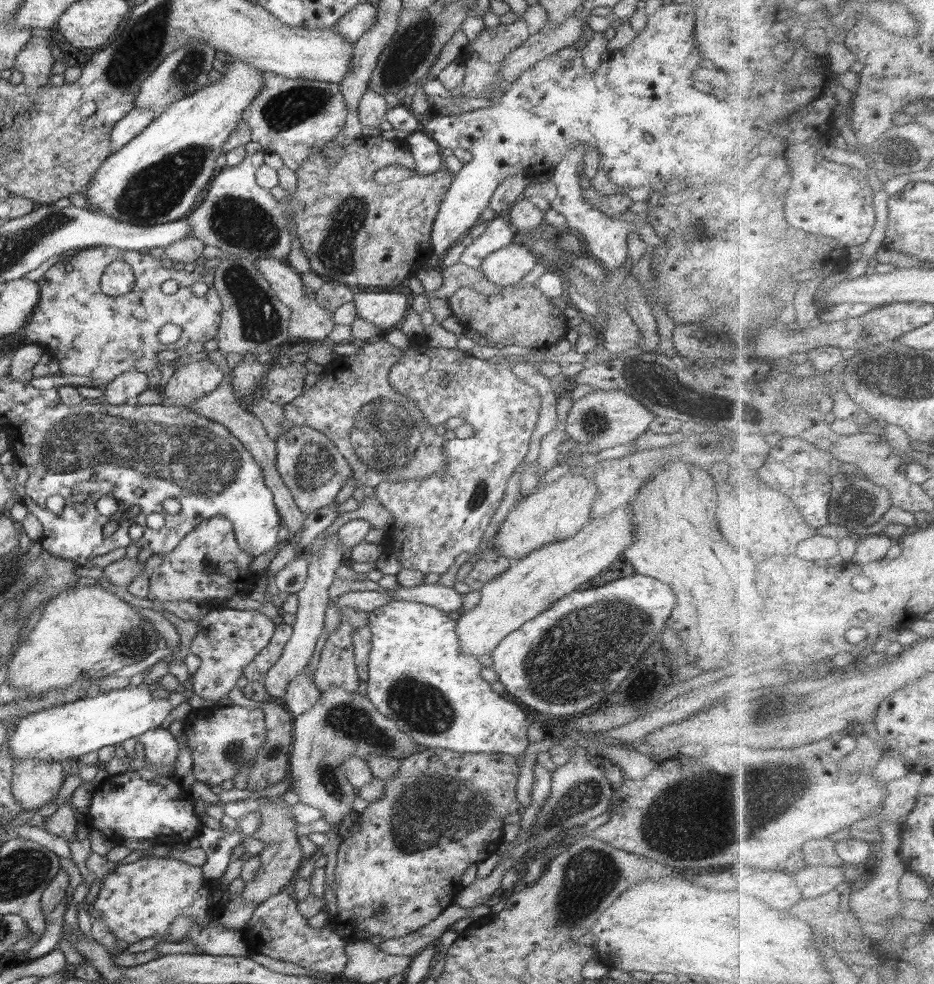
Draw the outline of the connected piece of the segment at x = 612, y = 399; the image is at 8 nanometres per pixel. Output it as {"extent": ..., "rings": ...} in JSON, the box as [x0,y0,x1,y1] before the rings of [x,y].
{"extent":[565,390,656,450],"rings":[[[624,390],[593,391],[573,402],[565,422],[567,438],[578,440],[584,445],[595,444],[598,450],[612,448],[620,444],[628,444],[648,431],[650,422],[656,415],[633,395]]]}

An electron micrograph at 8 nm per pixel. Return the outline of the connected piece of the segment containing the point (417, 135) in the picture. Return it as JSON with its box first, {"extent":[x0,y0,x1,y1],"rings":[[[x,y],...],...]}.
{"extent":[406,130,445,175],"rings":[[[423,130],[408,134],[406,138],[410,153],[415,159],[416,169],[413,175],[429,175],[437,170],[445,169],[444,148],[436,145],[432,137]]]}

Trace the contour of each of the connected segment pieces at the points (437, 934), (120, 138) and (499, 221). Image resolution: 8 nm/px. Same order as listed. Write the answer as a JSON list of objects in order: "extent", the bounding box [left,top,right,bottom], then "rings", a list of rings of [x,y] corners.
[{"extent":[379,904,470,957],"rings":[[[450,904],[426,926],[400,938],[382,940],[379,949],[382,952],[386,952],[386,954],[412,957],[420,951],[423,951],[428,945],[438,942],[442,934],[444,934],[454,922],[468,917],[469,914],[470,909],[462,908],[460,905]]]},{"extent":[109,108,158,153],"rings":[[[134,108],[116,122],[109,136],[112,153],[118,152],[128,144],[128,141],[136,138],[156,116],[158,114],[153,114],[153,110],[149,108]]]},{"extent":[459,216,515,269],"rings":[[[495,216],[487,221],[486,230],[466,247],[459,262],[470,268],[480,269],[485,256],[514,242],[515,235],[514,227],[506,218]]]}]

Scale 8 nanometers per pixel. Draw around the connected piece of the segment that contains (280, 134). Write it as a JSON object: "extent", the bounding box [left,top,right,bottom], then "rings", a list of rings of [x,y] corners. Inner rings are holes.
{"extent":[241,73,347,172],"rings":[[[264,73],[264,90],[243,111],[241,120],[251,128],[251,142],[260,144],[266,154],[277,154],[284,165],[297,172],[298,167],[310,157],[320,153],[345,125],[347,106],[340,84],[318,80],[286,79],[273,73]]]}

